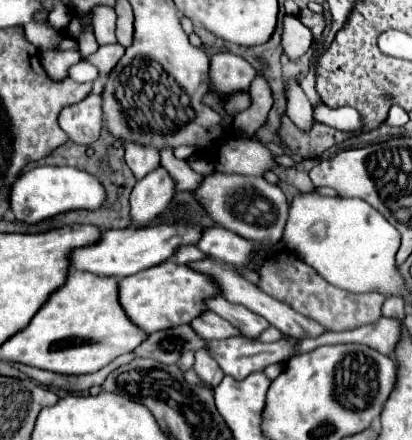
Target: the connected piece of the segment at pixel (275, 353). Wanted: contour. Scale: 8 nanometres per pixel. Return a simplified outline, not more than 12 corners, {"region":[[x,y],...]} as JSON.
{"region":[[298,339],[208,341],[224,375],[244,379],[296,355]]}

